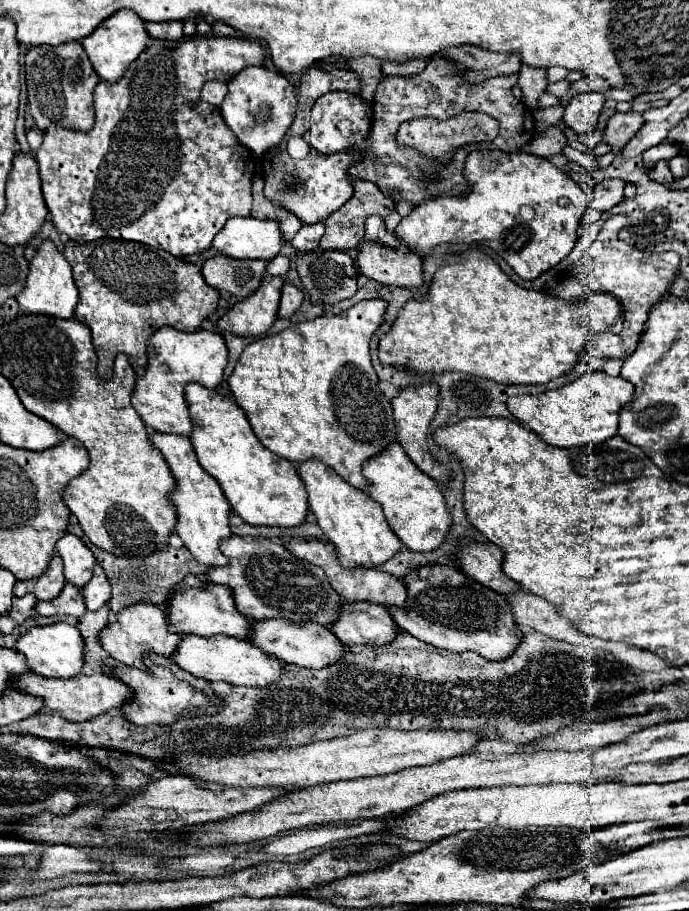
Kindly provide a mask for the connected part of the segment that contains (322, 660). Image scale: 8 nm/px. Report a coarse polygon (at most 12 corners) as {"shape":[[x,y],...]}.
{"shape":[[253,620],[249,642],[285,664],[325,668],[345,646],[329,628]]}

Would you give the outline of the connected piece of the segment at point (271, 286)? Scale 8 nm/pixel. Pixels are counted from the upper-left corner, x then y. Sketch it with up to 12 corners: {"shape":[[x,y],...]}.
{"shape":[[265,278],[217,328],[241,336],[267,332],[283,282]]}

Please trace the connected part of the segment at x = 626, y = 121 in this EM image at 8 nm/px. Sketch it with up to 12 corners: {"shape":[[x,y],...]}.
{"shape":[[615,112],[603,132],[611,150],[637,134],[643,118],[637,112]]}

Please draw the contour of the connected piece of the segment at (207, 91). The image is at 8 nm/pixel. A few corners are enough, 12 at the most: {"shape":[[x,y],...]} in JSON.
{"shape":[[207,82],[201,98],[219,106],[227,94],[225,82]]}

